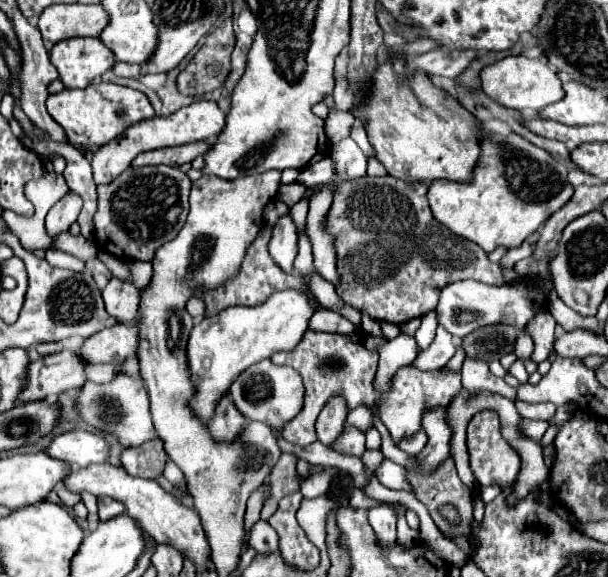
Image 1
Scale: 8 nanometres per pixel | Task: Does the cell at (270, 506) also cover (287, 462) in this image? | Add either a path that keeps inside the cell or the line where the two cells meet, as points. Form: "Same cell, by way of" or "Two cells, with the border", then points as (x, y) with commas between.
Same cell, by way of (279, 483)

